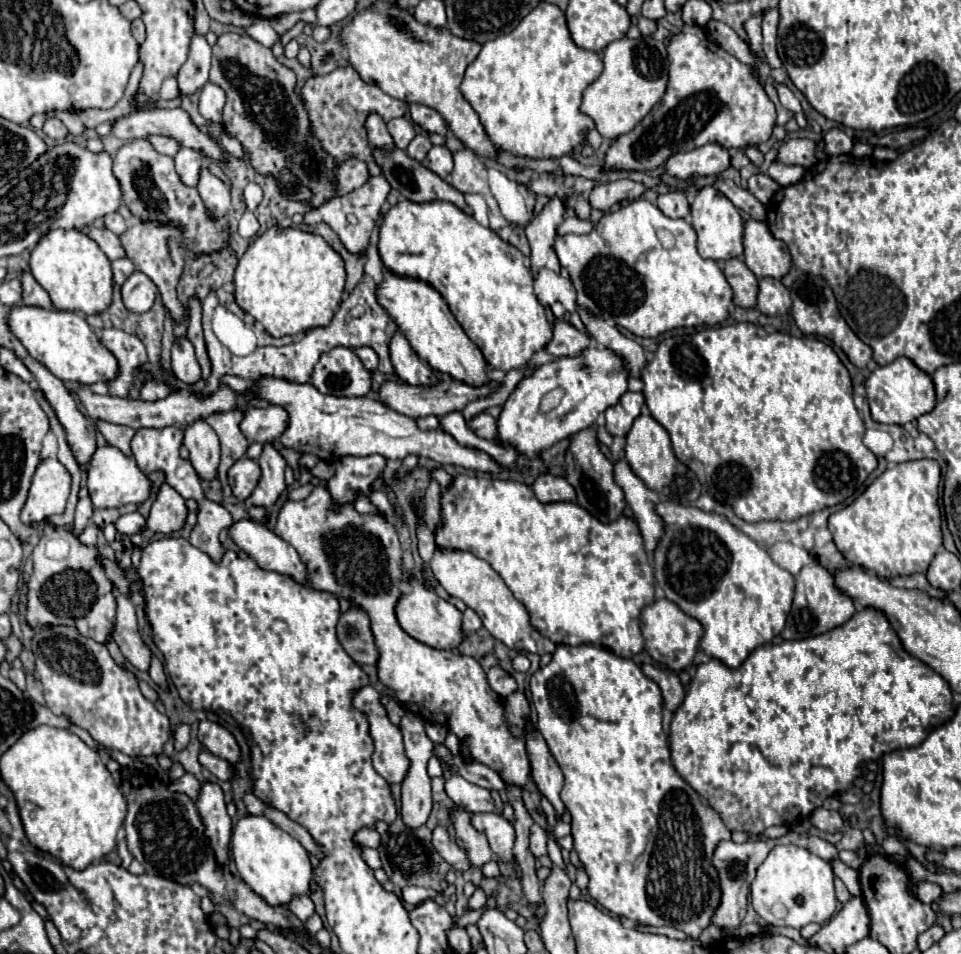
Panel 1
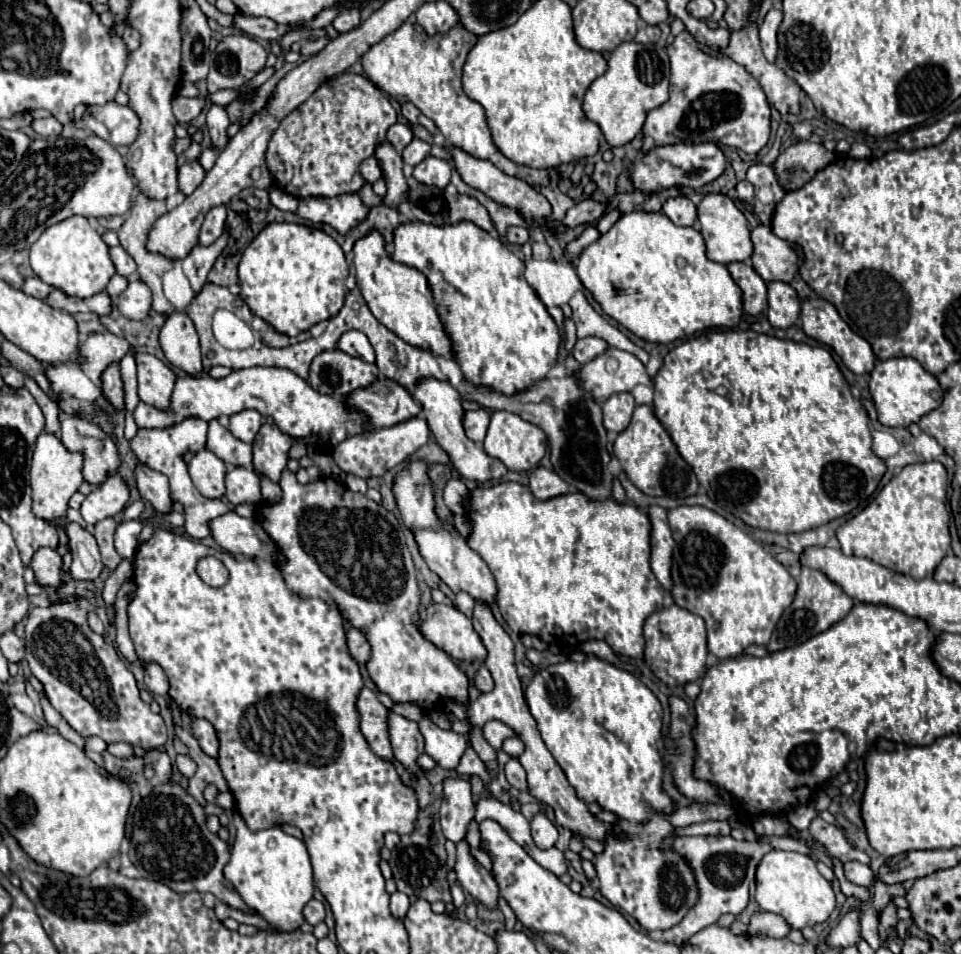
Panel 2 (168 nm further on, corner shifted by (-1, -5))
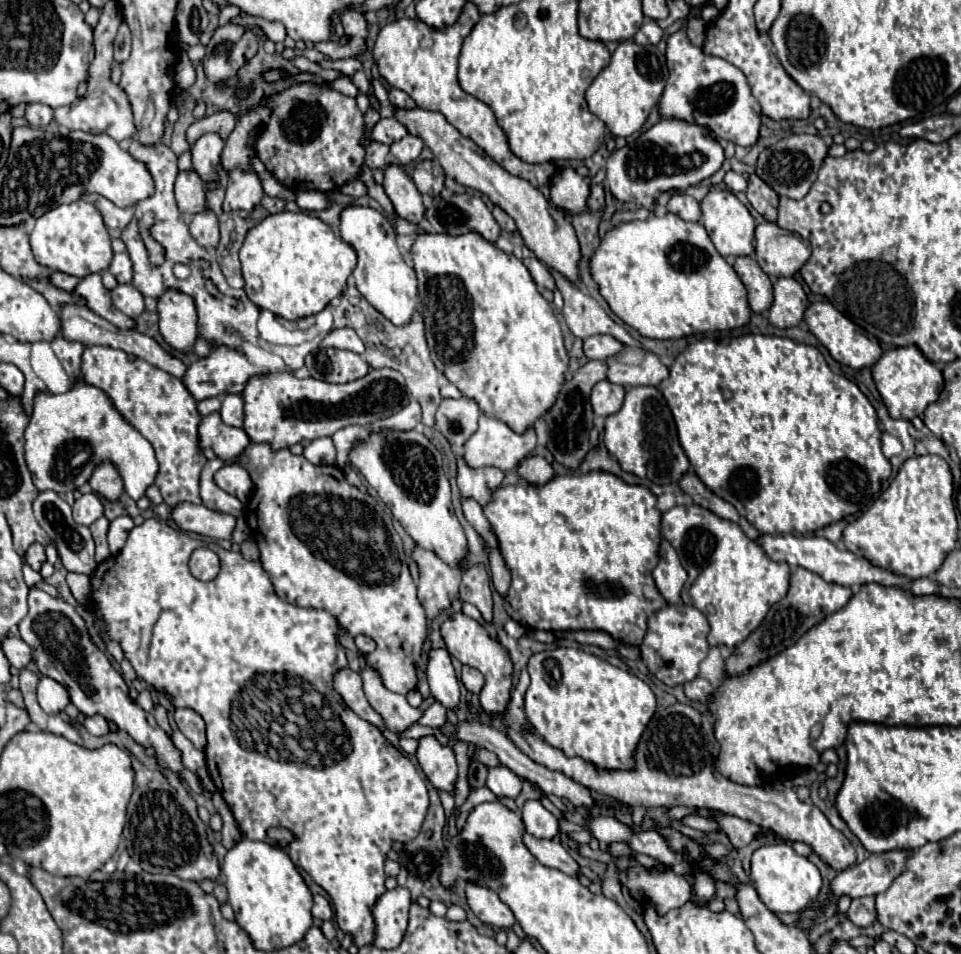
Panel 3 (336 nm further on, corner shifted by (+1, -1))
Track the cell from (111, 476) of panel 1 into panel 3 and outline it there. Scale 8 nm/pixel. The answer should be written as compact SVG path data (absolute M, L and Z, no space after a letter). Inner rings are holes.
M97 493L81 495L81 499L77 499L73 505L73 517L79 525L91 525L93 521L97 521L103 515L103 511L105 511L105 507Z

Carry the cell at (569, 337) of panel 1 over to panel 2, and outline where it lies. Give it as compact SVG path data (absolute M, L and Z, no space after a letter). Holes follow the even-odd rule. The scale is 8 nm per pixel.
M585 337L585 339L577 339L573 355L581 365L585 365L585 363L593 361L595 357L599 357L601 353L605 353L607 347L609 347L607 341L599 339L599 337Z

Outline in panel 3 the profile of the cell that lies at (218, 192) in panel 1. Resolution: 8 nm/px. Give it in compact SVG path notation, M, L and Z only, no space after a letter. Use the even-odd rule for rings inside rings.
M209 207L193 217L189 231L201 247L217 247L219 243L219 219Z

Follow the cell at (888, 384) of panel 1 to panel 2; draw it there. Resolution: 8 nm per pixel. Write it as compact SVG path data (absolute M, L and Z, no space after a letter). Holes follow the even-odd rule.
M893 357L887 361L877 361L871 371L869 391L879 413L879 421L887 427L909 427L917 423L925 413L937 409L943 401L943 389L939 387L935 375L927 373L913 357Z

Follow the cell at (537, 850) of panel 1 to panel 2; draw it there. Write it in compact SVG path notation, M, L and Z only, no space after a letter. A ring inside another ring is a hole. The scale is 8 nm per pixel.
M537 813L531 819L531 835L533 835L533 841L539 849L549 849L555 845L559 831L543 813Z

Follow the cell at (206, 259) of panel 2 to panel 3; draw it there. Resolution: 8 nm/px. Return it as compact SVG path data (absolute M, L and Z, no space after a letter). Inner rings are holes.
M233 171L229 173L229 183L227 183L227 197L223 203L223 211L229 213L231 209L253 209L259 205L263 197L263 187L261 179L255 173L243 173L243 171Z

